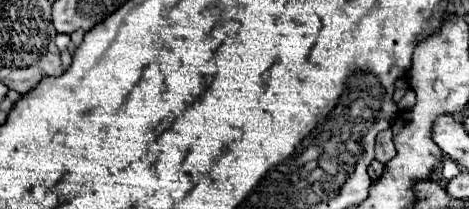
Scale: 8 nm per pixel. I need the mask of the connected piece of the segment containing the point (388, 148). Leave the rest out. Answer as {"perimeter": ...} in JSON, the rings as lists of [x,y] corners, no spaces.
{"perimeter":[[[384,130],[376,138],[376,160],[382,164],[390,161],[396,155],[394,142],[392,142],[392,130]]]}

